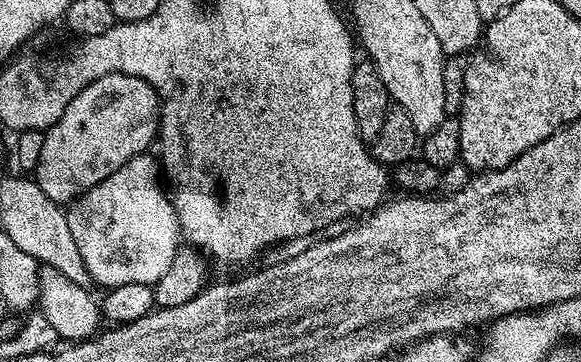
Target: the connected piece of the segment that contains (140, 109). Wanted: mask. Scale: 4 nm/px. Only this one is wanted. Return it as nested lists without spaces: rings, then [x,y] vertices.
[[[104,74],[102,80],[94,80],[66,104],[66,112],[46,131],[34,181],[50,200],[71,203],[157,141],[160,104],[154,88],[132,74]]]

